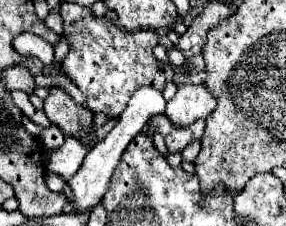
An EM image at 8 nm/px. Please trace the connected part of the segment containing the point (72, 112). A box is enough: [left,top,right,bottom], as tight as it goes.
[44,87,96,145]

